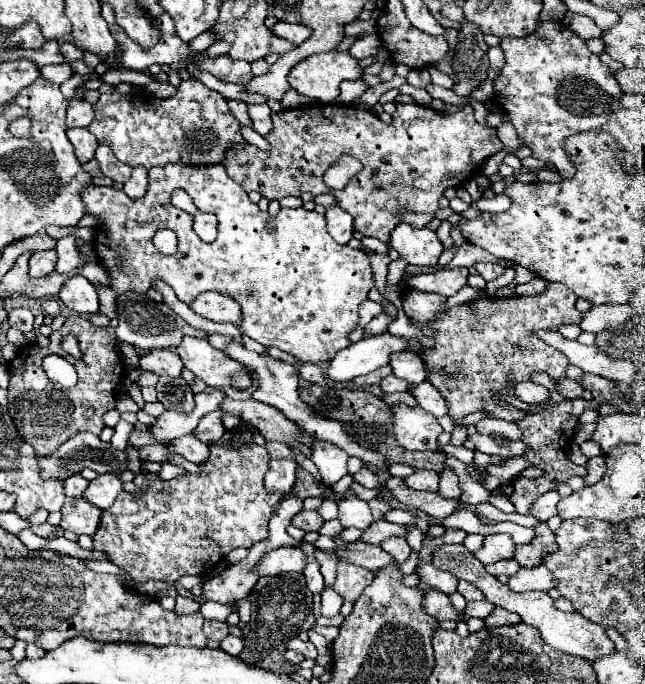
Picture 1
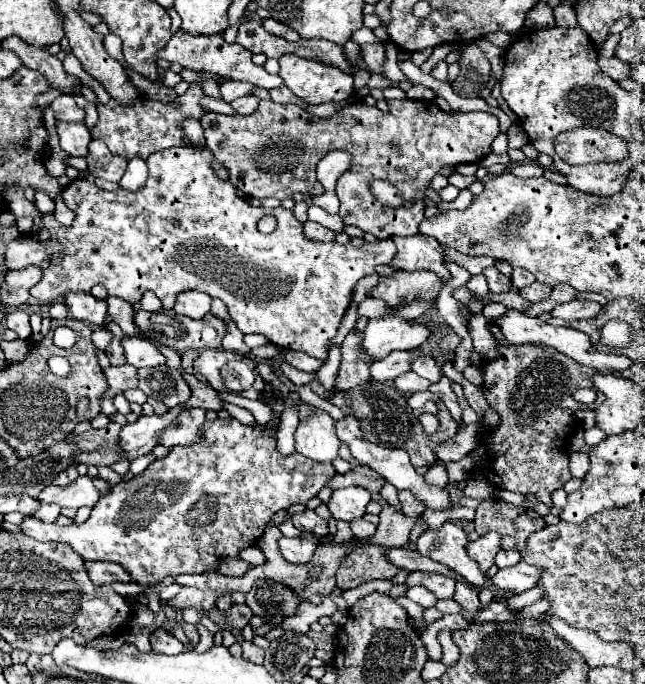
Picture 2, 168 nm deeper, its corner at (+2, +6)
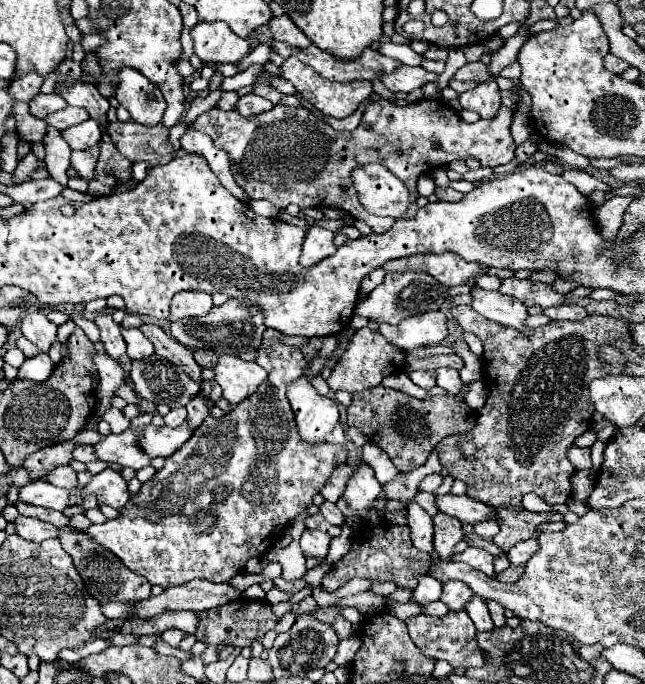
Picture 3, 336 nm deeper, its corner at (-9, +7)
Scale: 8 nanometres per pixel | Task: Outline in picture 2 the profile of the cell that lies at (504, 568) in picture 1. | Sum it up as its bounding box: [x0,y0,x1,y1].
[496,549,520,569]

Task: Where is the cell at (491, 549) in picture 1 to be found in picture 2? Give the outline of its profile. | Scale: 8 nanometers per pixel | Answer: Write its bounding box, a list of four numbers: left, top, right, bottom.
[468,533,500,571]

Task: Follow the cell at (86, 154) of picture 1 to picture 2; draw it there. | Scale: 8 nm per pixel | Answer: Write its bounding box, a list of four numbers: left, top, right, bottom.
[56,123,92,157]

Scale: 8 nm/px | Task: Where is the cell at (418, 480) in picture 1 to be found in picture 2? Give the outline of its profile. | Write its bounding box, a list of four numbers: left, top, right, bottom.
[398,491,424,517]

